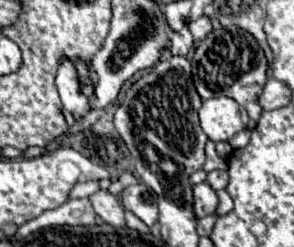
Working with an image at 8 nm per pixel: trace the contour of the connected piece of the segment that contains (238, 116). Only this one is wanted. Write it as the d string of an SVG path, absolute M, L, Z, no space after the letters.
M212 97L198 111L202 131L212 141L228 141L248 127L248 113L230 97Z

